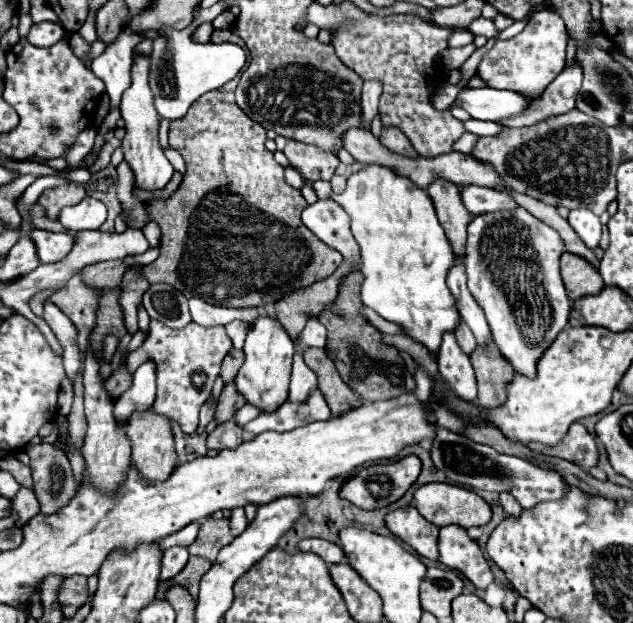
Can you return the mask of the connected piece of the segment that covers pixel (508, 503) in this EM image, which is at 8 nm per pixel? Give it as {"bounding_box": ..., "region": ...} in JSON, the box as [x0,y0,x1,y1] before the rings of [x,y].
{"bounding_box":[501,494,523,518],"region":[[[501,494],[501,506],[503,506],[505,514],[507,514],[507,516],[513,516],[513,518],[519,518],[521,512],[523,512],[523,508],[519,506],[519,502],[515,502],[515,500],[511,498],[511,494]]]}

